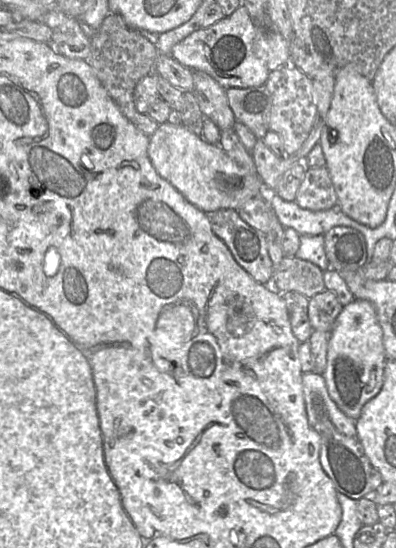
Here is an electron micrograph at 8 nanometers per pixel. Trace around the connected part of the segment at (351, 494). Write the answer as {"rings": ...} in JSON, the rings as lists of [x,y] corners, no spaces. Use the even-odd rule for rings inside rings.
{"rings":[[[302,372],[302,385],[308,422],[320,441],[320,464],[336,492],[356,501],[369,496],[373,491],[370,483],[372,465],[357,434],[356,420],[342,412],[331,399],[322,374]]]}

